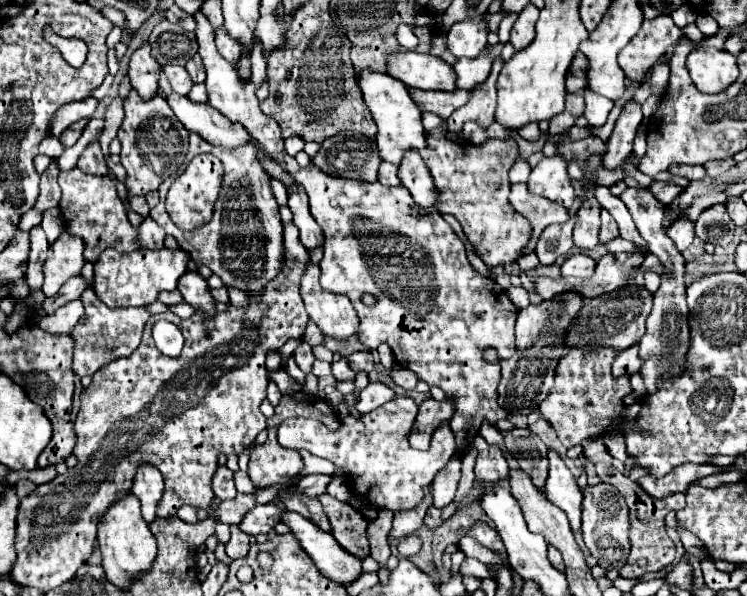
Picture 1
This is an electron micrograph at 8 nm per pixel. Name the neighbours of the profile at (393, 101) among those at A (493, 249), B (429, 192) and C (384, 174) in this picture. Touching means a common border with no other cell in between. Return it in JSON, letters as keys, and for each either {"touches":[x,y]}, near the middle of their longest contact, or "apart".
{"A":{"touches":[425,147]},"B":{"touches":[405,153]},"C":{"touches":[390,162]}}

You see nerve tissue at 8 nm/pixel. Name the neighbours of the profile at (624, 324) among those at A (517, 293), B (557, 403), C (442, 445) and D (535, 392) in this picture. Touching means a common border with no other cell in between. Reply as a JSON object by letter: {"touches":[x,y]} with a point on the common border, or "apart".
{"A":"apart","B":{"touches":[595,347]},"C":"apart","D":{"touches":[571,324]}}

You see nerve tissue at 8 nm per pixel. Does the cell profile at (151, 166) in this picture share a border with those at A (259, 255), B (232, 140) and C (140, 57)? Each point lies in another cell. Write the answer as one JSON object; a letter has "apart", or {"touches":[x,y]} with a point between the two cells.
{"A":{"touches":[186,144]},"B":{"touches":[176,116]},"C":{"touches":[141,97]}}

